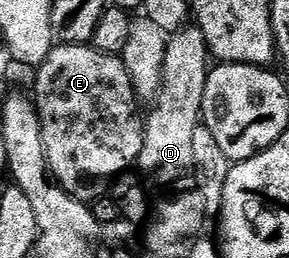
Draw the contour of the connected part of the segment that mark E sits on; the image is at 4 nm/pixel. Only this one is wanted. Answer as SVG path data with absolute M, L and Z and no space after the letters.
M60 43L53 46L52 51L44 62L39 64L38 70L35 72L34 90L36 89L36 95L34 94L34 102L36 105L36 112L40 118L40 124L42 125L42 149L44 150L46 161L48 162L48 173L55 179L56 184L64 191L69 191L71 195L79 196L80 191L88 191L91 187L96 187L99 183L107 184L109 181L116 178L117 175L127 172L128 167L137 162L142 153L142 145L144 144L144 121L145 116L140 115L141 104L138 102L138 96L134 85L130 81L130 73L126 69L123 58L120 55L111 55L110 53L102 53L91 45L85 45L83 43Z

